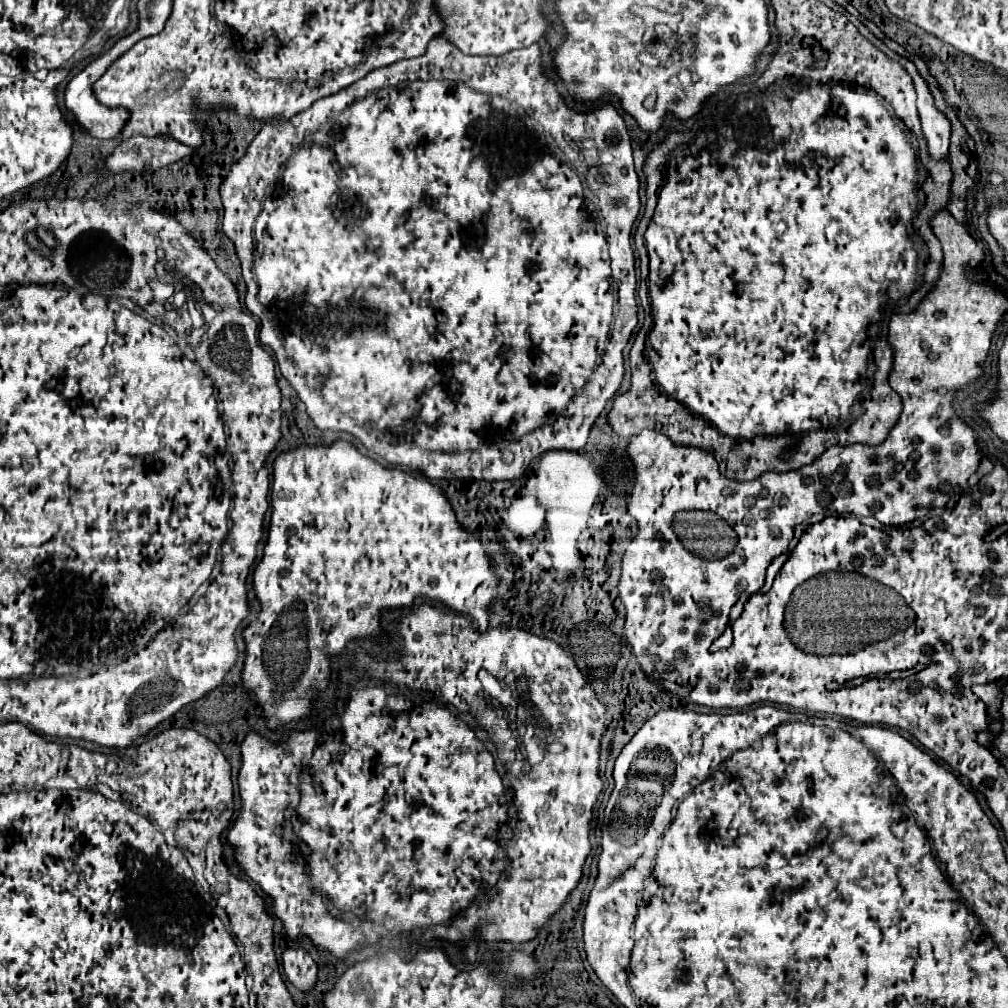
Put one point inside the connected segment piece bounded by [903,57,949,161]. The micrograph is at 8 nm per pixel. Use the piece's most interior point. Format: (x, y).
(935, 127)

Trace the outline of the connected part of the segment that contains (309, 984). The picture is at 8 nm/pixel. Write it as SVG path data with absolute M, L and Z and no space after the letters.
M287 949L283 953L283 971L293 987L303 993L313 991L317 983L317 963L303 949Z

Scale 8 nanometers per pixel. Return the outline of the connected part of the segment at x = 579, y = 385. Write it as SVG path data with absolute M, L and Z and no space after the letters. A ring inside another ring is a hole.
M445 37L441 39L435 39L431 41L427 53L424 53L419 59L405 59L405 61L397 61L385 69L375 69L373 73L369 73L367 77L363 77L361 81L349 85L349 89L343 89L341 93L335 93L333 97L325 97L321 101L317 101L317 105L311 105L305 113L299 113L297 117L293 117L289 123L285 125L263 125L261 131L257 133L257 137L251 141L251 145L247 147L247 153L231 165L231 169L227 171L227 177L225 181L221 183L221 201L223 201L223 209L225 209L225 217L223 217L223 231L229 239L233 239L235 243L235 249L237 249L237 257L241 259L241 265L243 265L243 279L247 283L247 297L245 297L245 305L249 309L249 313L253 313L255 317L261 319L261 329L259 329L259 337L261 337L261 343L265 347L271 347L275 359L277 359L277 365L281 369L281 375L291 383L291 387L297 391L299 399L307 407L307 413L309 417L313 419L313 423L317 425L317 429L321 431L345 431L345 433L351 433L353 437L357 437L365 449L381 455L385 461L393 463L393 465L405 465L409 467L411 471L421 471L425 477L429 479L485 479L485 481L499 481L499 479L519 479L523 477L525 469L529 467L529 463L539 457L541 453L545 451L551 451L551 449L581 449L585 443L587 443L587 437L589 437L589 431L593 427L593 423L597 421L597 417L601 415L601 411L605 409L607 401L611 401L619 387L621 387L621 381L625 377L625 369L623 369L623 349L625 345L629 343L629 337L637 325L637 303L635 303L635 255L633 255L633 249L631 249L631 231L633 231L633 225L635 225L635 219L639 215L639 209L641 209L641 203L639 203L639 177L633 169L633 155L631 155L631 141L629 141L629 135L627 135L627 129L625 129L625 123L623 123L623 117L617 113L617 109L611 105L611 103L601 103L595 111L589 111L589 113L579 113L579 111L573 111L571 107L567 107L567 103L559 97L557 93L557 85L553 81L549 81L547 77L541 75L541 51L539 51L539 45L531 45L531 47L523 47L523 49L515 49L515 51L509 51L501 57L473 57L473 55L463 55L453 43L449 43ZM585 141L593 141L595 149L605 153L605 155L599 155L599 167L605 171L605 175L601 179L593 179L593 183L587 187L581 173L587 173L587 167L583 165L583 143ZM559 147L569 153L569 157L573 157L573 161L577 159L577 169L581 169L581 173L577 173L577 169L573 169L573 163L569 163L565 159L565 153L559 149ZM563 253L563 259L565 259L565 253L571 255L571 259L567 257L567 261L557 261L555 255L561 257ZM297 297L303 299L303 303L299 303L303 309L301 313L297 313ZM309 327L317 327L312 333L307 331Z

